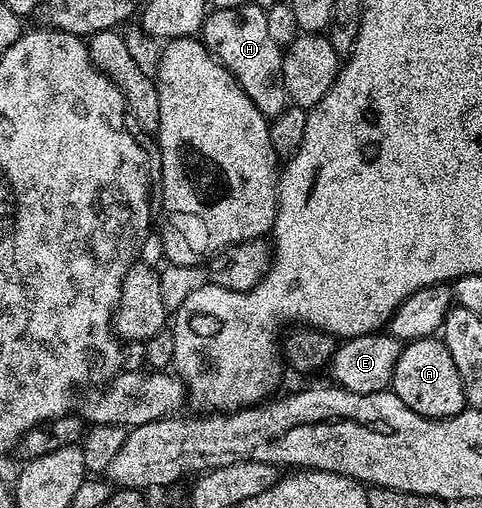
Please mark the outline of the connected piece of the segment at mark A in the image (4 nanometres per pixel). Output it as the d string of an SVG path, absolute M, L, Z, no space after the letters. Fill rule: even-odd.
M436 336L419 338L401 349L398 364L394 364L390 389L406 408L418 412L423 418L449 418L466 406L462 376L458 376L458 368L446 344Z

